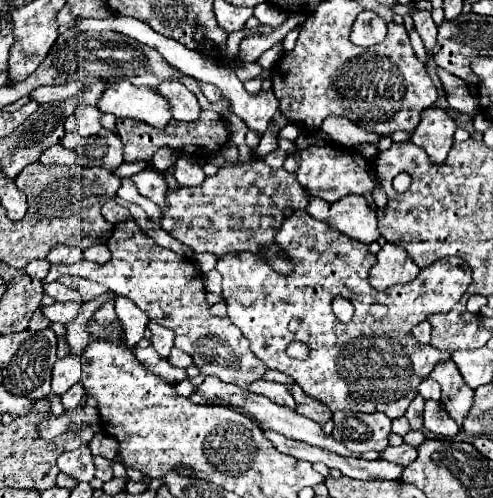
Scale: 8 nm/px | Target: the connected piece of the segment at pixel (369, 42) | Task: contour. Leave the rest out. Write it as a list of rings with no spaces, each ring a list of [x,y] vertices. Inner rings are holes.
[[[363,12],[357,18],[357,22],[353,24],[351,42],[357,46],[375,46],[375,44],[383,42],[385,32],[387,32],[387,28],[381,18],[377,18],[373,12]]]

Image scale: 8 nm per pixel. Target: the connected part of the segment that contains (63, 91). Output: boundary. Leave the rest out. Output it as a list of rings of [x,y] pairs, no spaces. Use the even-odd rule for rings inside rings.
[[[69,82],[63,86],[41,86],[41,88],[35,88],[29,98],[35,100],[37,104],[59,102],[59,100],[65,100],[69,96],[75,96],[77,92],[81,92],[81,88],[83,88],[81,82]]]

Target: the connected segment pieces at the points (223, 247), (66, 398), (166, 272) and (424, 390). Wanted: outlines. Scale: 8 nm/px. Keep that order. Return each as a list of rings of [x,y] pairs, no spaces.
[[[251,160],[247,164],[233,164],[233,166],[223,166],[215,176],[207,176],[203,184],[199,186],[177,186],[175,190],[167,190],[167,208],[161,212],[161,228],[177,238],[181,244],[189,246],[193,252],[209,252],[217,258],[231,254],[231,252],[253,252],[257,254],[259,250],[265,252],[267,264],[277,272],[277,274],[291,274],[293,272],[293,262],[285,256],[281,248],[277,248],[275,234],[281,228],[285,220],[287,210],[297,210],[297,208],[307,208],[309,204],[309,194],[307,190],[297,182],[295,174],[289,174],[285,168],[271,168],[263,160]]]
[[[77,382],[75,386],[71,386],[71,388],[61,396],[61,400],[63,400],[63,408],[65,408],[65,410],[69,410],[69,408],[77,408],[77,404],[83,402],[83,394],[85,394],[85,388],[83,388],[81,382]]]
[[[135,222],[117,224],[113,236],[107,240],[111,250],[111,260],[107,264],[95,264],[89,260],[79,260],[77,264],[51,264],[49,274],[43,282],[55,282],[59,276],[81,276],[99,284],[105,284],[111,292],[119,296],[127,296],[145,314],[157,324],[165,324],[175,332],[175,346],[187,352],[195,366],[201,370],[197,382],[201,384],[207,376],[215,376],[229,384],[237,384],[239,388],[247,388],[249,384],[263,378],[267,366],[249,350],[249,340],[243,332],[231,324],[231,320],[211,316],[209,302],[205,300],[203,276],[195,270],[193,262],[149,242]]]
[[[427,378],[419,384],[419,394],[425,398],[425,400],[439,400],[441,396],[441,388],[439,384],[433,380],[433,378]]]

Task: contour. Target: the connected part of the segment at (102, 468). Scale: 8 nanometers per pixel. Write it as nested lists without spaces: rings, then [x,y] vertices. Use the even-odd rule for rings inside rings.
[[[95,456],[93,464],[95,464],[95,478],[99,478],[103,482],[107,482],[107,480],[113,478],[113,470],[111,470],[113,462],[111,460],[107,460],[103,456]]]

